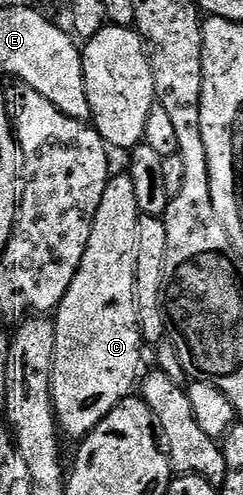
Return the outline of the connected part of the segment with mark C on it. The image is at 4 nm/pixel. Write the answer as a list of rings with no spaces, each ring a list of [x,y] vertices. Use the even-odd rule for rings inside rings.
[[[121,172],[121,174],[114,173],[110,177],[107,188],[103,192],[103,200],[99,200],[99,208],[95,212],[95,220],[93,221],[93,227],[91,228],[91,240],[87,240],[87,252],[83,252],[83,260],[79,264],[79,268],[75,272],[75,280],[71,280],[71,288],[67,288],[67,296],[63,296],[63,300],[58,304],[55,317],[53,318],[53,327],[55,328],[55,350],[53,352],[53,367],[51,368],[49,388],[51,390],[51,396],[53,397],[53,413],[57,416],[57,424],[60,433],[64,435],[66,439],[74,438],[74,440],[80,440],[89,434],[99,424],[99,420],[103,420],[103,416],[107,416],[107,412],[111,412],[111,408],[115,408],[123,401],[124,398],[130,397],[134,393],[135,387],[139,382],[139,374],[137,378],[137,369],[141,366],[141,346],[143,347],[143,339],[141,336],[141,327],[137,325],[137,221],[143,217],[139,204],[135,200],[135,186],[129,179],[128,173]]]

